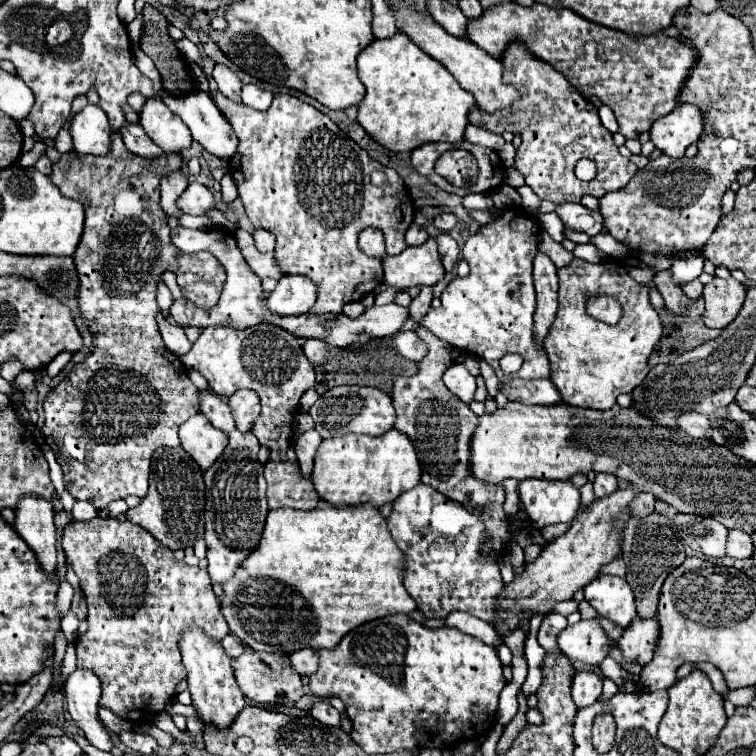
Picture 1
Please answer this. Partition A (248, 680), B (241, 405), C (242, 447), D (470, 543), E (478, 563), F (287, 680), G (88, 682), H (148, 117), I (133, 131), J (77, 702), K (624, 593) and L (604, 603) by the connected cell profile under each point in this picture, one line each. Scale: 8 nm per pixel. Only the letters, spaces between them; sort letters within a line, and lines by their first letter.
A F
B
C
D E
G J
H
I
K L

